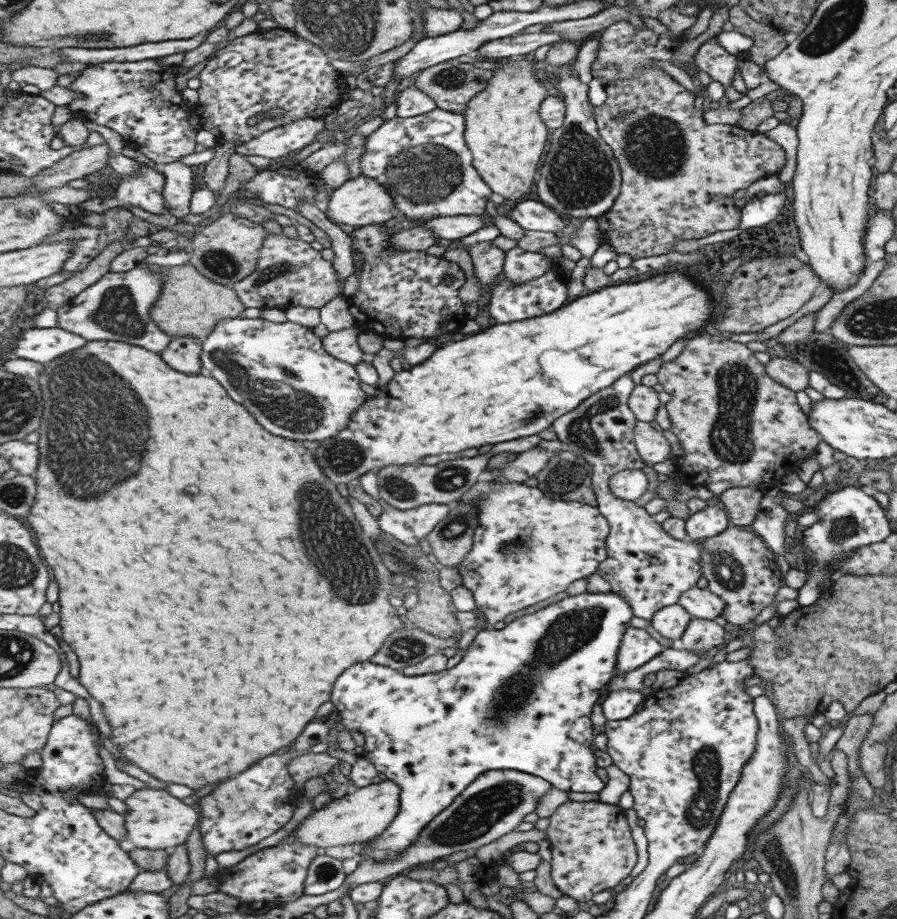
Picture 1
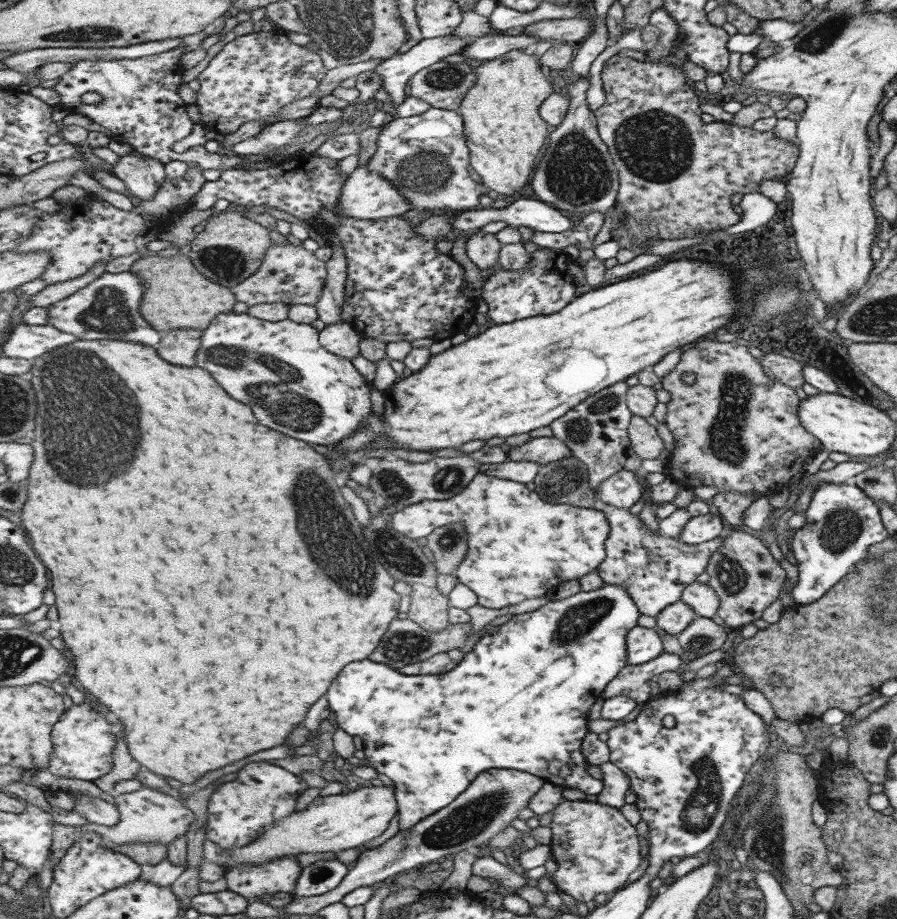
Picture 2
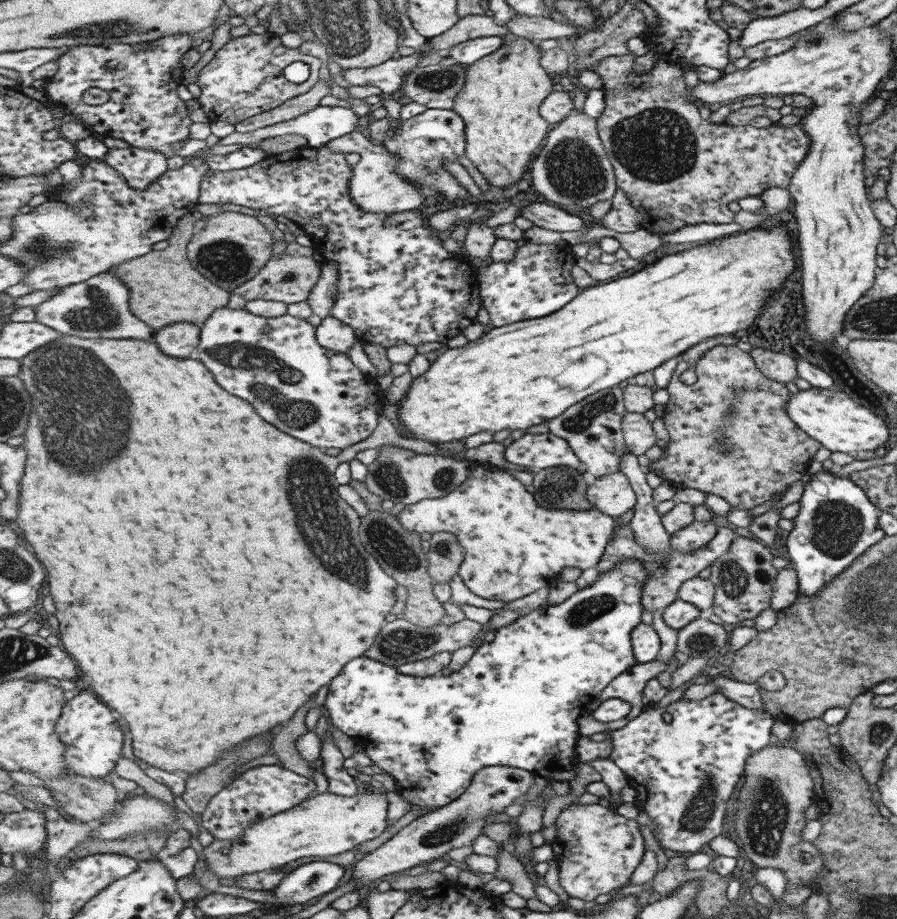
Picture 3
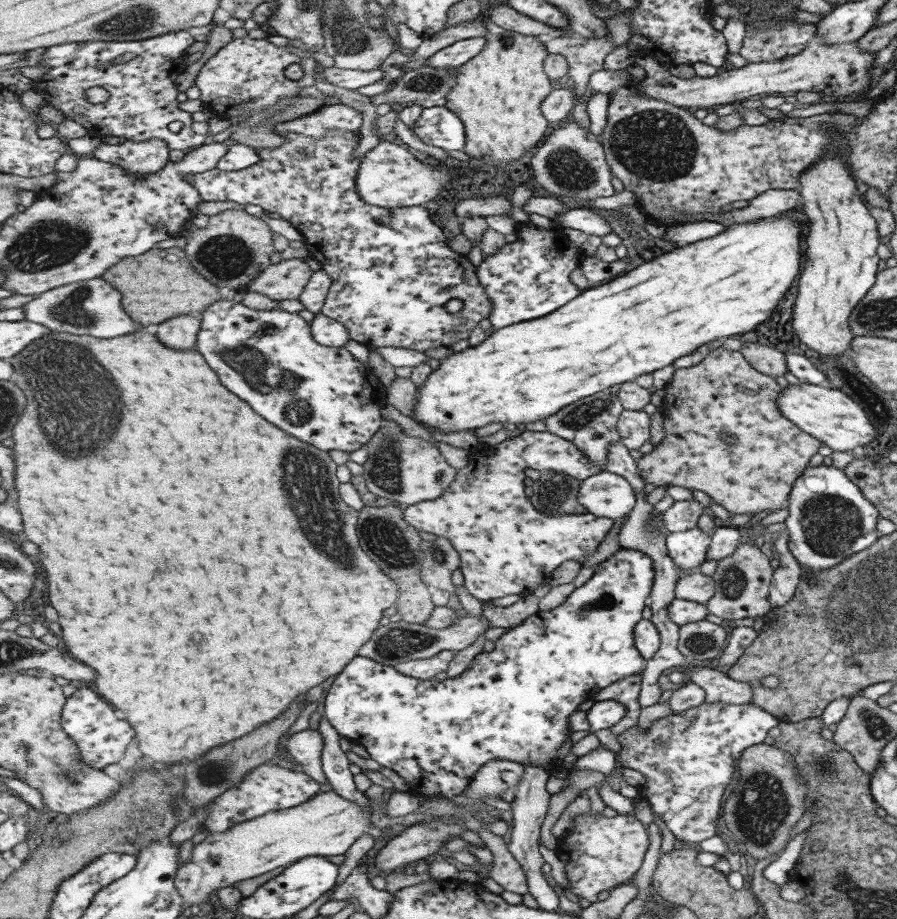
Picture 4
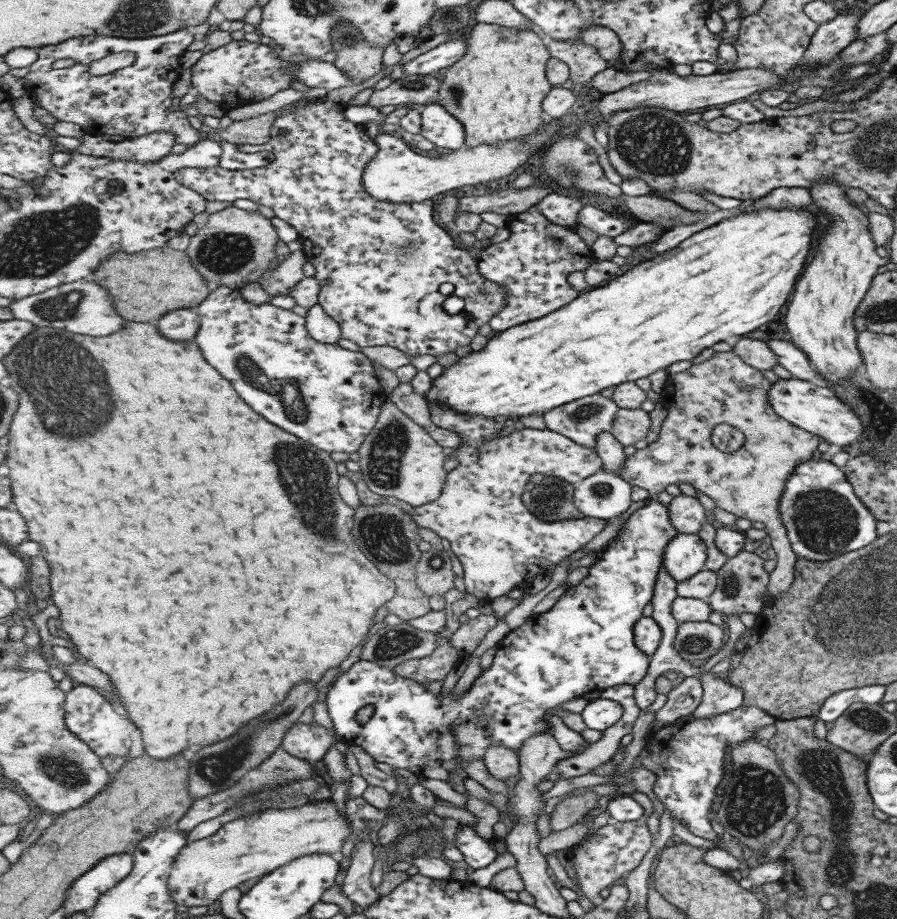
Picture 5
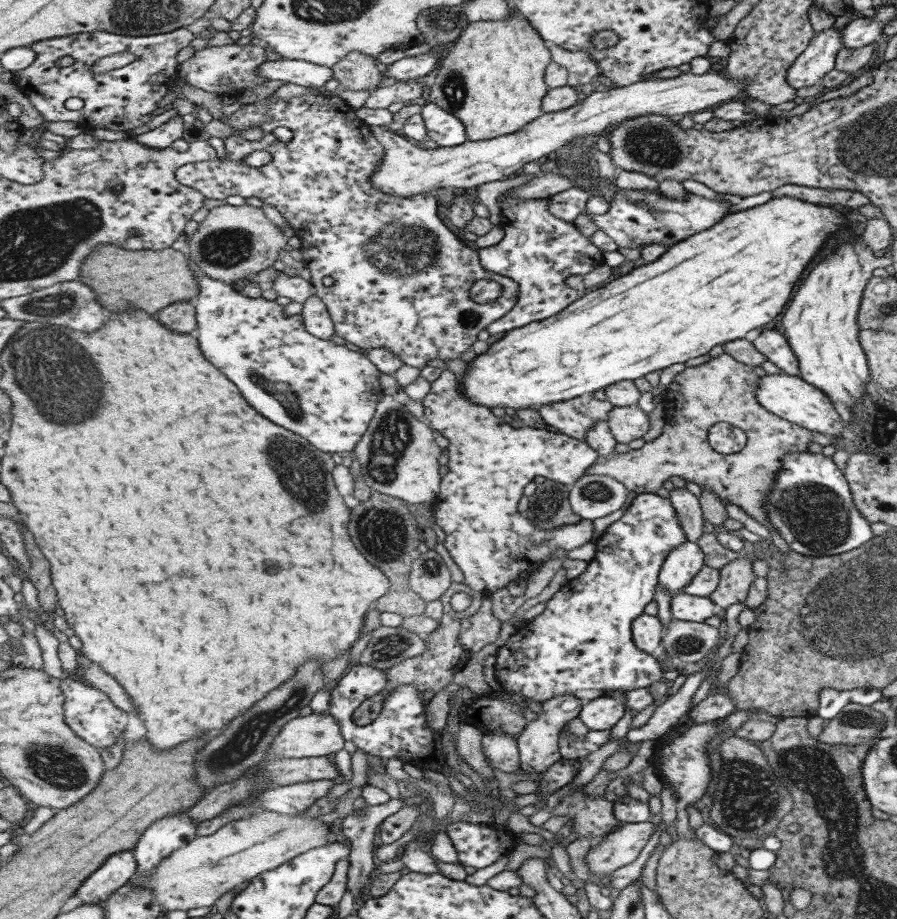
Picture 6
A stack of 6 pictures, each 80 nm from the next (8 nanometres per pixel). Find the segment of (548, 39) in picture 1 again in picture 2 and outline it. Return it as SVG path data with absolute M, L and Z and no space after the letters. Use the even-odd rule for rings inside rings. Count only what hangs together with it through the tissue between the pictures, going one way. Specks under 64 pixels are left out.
M523 33L521 35L485 35L476 37L471 45L461 52L466 60L472 63L480 63L503 56L507 51L513 49L532 50L536 44L541 42L538 36Z

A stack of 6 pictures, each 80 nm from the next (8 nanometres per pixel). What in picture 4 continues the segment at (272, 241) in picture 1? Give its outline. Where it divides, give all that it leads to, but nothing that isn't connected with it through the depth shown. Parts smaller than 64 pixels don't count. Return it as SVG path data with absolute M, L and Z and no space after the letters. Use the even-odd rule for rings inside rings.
M303 258L281 259L271 264L241 291L255 291L273 300L299 299L313 276L311 266Z

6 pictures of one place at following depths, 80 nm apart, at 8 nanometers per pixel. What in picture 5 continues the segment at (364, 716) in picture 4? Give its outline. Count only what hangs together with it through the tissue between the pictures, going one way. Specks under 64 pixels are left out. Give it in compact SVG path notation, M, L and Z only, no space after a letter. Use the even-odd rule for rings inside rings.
M656 498L636 508L615 538L601 549L602 555L590 567L590 576L579 585L569 586L550 610L534 615L526 625L511 631L497 645L491 666L482 670L471 688L459 697L454 698L453 689L441 697L439 691L427 690L425 684L399 676L390 666L359 659L324 693L336 732L346 743L360 746L372 754L377 762L408 769L420 778L434 778L447 783L449 776L455 772L457 754L465 768L471 760L484 760L487 749L493 745L515 749L520 754L529 737L547 731L553 735L551 716L545 715L547 710L563 710L563 704L582 698L588 692L602 692L620 684L638 684L648 674L650 657L634 646L632 629L641 616L643 606L651 600L651 590L654 590L653 584L658 579L664 550L676 536L677 529L667 517L667 506ZM365 706L373 706L375 714L363 724L357 716Z

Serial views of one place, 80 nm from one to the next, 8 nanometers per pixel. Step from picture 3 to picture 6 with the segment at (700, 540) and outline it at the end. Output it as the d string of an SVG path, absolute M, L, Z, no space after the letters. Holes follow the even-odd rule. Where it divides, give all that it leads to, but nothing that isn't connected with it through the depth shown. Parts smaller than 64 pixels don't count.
M685 539L671 550L658 574L658 585L665 591L679 595L695 574L703 567L703 557L698 543Z

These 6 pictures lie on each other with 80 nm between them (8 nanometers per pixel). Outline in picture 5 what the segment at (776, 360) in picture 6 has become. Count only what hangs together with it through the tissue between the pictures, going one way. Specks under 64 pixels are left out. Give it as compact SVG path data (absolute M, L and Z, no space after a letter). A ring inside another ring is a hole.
M777 338L767 339L764 344L777 357L777 365L783 367L790 376L810 383L819 380L811 363L805 355L793 344Z

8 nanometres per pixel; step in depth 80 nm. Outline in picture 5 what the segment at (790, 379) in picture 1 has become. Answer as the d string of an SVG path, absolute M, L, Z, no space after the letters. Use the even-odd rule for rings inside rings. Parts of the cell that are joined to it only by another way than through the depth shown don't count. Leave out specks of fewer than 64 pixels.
M741 336L732 340L732 351L739 359L759 371L772 370L777 365L777 357L763 341Z

